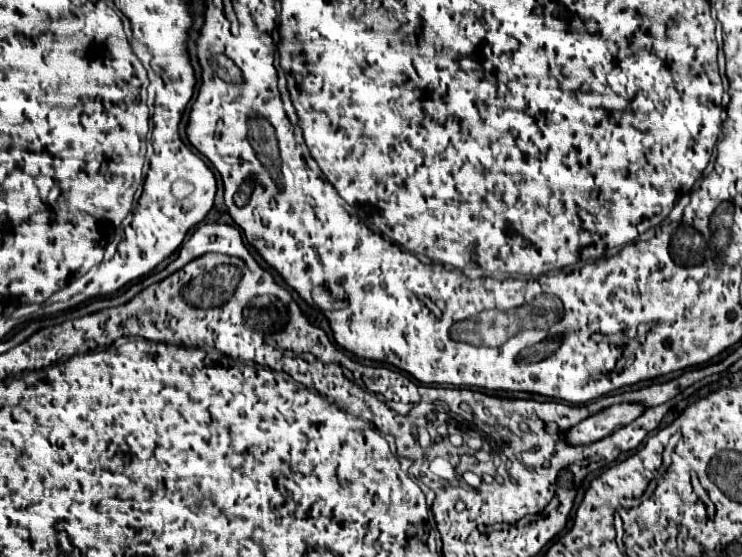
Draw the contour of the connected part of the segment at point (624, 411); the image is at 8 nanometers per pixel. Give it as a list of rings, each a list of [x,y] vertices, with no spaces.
[[[631,401],[611,405],[611,407],[595,413],[595,415],[583,419],[573,429],[569,429],[569,433],[567,433],[569,443],[585,445],[585,443],[599,441],[599,439],[619,431],[621,427],[629,425],[637,417],[641,417],[645,413],[645,409],[647,407],[643,403],[631,403]]]

